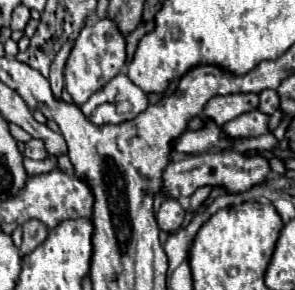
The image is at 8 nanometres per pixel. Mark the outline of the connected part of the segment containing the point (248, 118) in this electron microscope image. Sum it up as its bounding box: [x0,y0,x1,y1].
[222,110,268,140]

